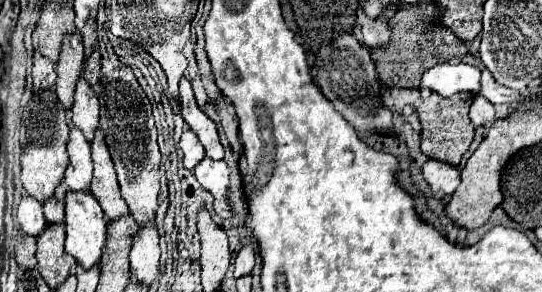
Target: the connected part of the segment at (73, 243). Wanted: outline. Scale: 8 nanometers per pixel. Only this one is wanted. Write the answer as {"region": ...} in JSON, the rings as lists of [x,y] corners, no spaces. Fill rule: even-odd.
{"region":[[[67,193],[65,227],[65,253],[75,257],[83,269],[97,265],[107,241],[107,221],[91,193]]]}

